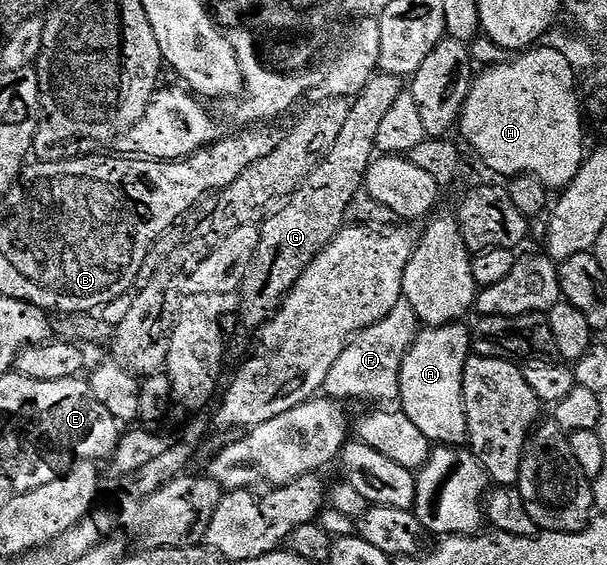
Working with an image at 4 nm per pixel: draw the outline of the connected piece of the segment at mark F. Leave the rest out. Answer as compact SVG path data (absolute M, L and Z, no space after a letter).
M405 300L393 304L393 310L387 316L377 324L362 330L360 334L355 335L347 343L346 348L341 352L341 356L337 356L337 362L333 364L333 368L329 368L329 376L325 376L322 393L332 400L340 400L339 398L372 398L373 401L377 402L375 404L387 404L383 402L389 401L390 398L391 401L398 399L401 364L420 329L421 323L413 312L413 304L409 304Z

